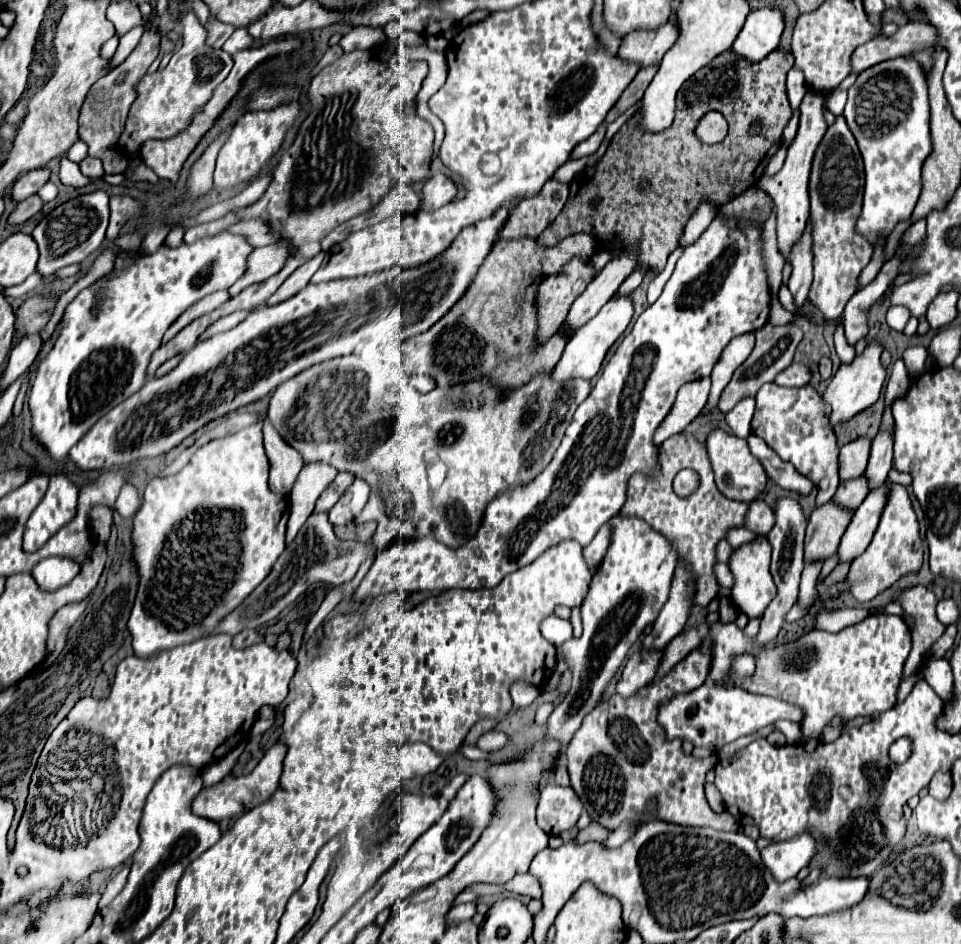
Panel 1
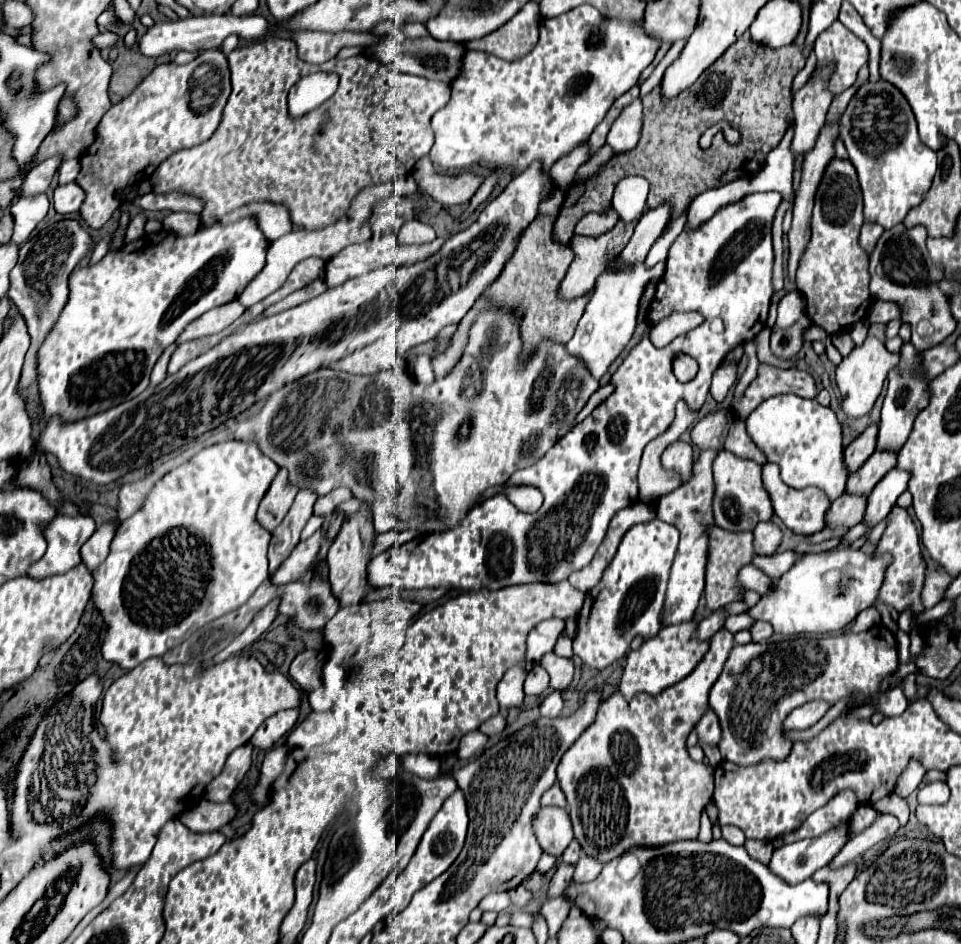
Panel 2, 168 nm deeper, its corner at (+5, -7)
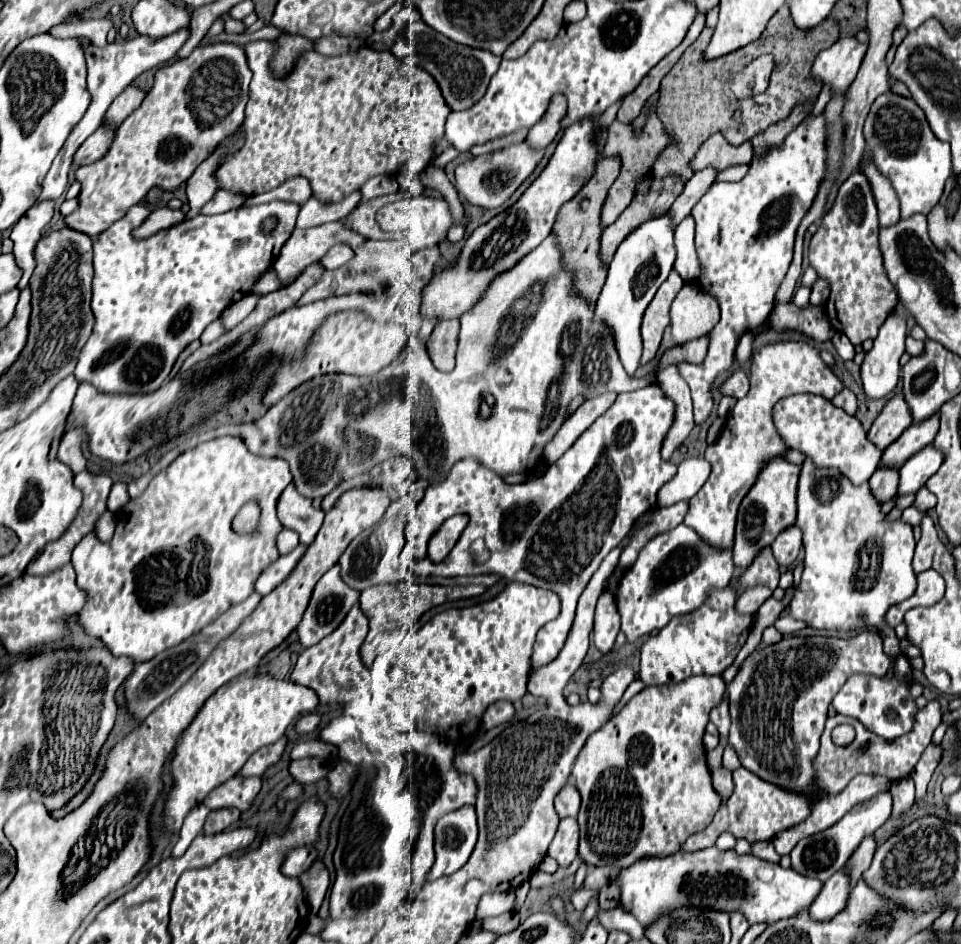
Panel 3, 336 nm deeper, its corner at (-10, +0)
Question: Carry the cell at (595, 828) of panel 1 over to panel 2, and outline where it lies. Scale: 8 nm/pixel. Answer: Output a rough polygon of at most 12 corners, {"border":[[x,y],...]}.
{"border":[[559,864],[543,900],[561,896],[575,868]]}

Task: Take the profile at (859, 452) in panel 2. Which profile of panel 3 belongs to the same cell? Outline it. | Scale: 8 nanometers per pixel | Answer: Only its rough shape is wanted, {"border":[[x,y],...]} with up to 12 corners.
{"border":[[902,395],[892,397],[868,439],[886,449],[912,425]]}

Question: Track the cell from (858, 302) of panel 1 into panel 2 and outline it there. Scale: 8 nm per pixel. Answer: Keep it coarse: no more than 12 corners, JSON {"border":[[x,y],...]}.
{"border":[[857,324],[849,330],[857,346],[867,338],[867,324]]}

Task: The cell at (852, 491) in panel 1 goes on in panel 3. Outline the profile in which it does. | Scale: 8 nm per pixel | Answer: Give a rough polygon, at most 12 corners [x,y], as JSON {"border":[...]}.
{"border":[[936,415],[912,423],[888,449],[880,465],[902,467],[912,455],[932,443]]}

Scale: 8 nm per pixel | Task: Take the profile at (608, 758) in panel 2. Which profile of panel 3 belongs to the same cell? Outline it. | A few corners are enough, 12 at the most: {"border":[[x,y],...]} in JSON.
{"border":[[720,675],[648,685],[586,739],[580,857],[672,855],[720,809]]}

